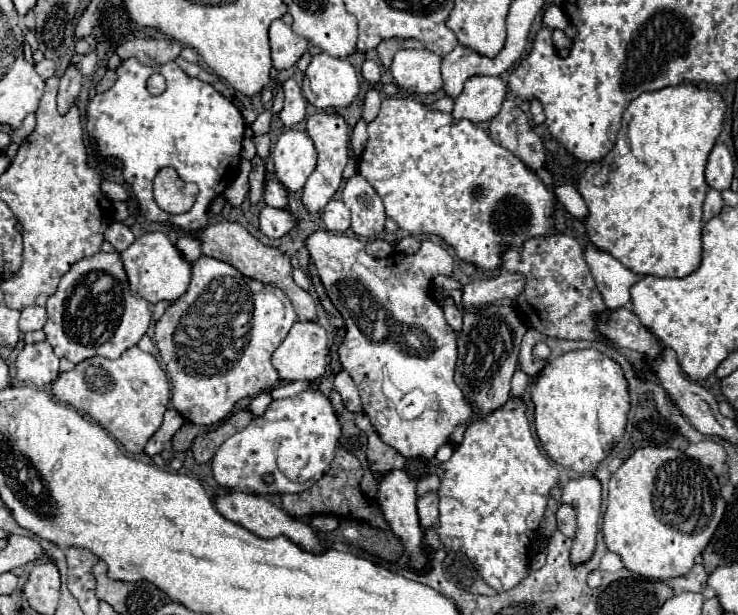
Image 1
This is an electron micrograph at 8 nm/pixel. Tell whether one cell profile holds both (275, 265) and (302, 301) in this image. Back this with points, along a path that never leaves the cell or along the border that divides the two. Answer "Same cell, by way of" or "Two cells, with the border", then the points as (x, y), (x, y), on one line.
Same cell, by way of (282, 274)

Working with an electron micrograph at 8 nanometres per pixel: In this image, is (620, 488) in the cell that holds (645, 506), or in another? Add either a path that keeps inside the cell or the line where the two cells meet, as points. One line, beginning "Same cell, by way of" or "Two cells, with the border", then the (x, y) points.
Same cell, by way of (630, 502)

